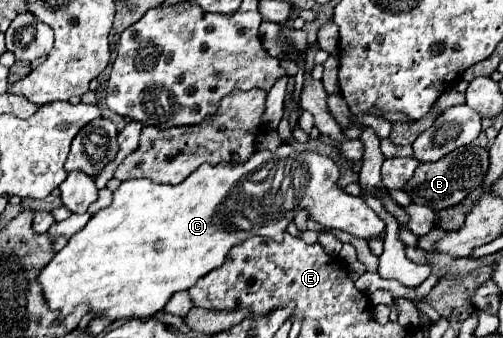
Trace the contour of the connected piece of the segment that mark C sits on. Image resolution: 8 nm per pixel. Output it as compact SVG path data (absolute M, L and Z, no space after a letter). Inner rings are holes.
M283 142L275 152L255 152L253 158L249 158L245 164L235 164L235 162L223 162L223 164L217 164L217 166L211 166L211 164L201 164L193 174L189 174L181 184L157 184L157 182L151 182L147 178L135 178L135 180L125 180L115 192L113 192L113 202L107 206L107 208L101 208L97 214L91 216L91 220L87 222L87 226L77 232L75 236L71 236L71 240L65 244L63 250L59 250L55 254L55 258L39 272L37 276L37 282L41 284L43 288L43 296L45 296L45 302L49 306L49 310L55 310L59 312L59 322L65 320L65 316L69 312L73 312L77 306L81 304L87 304L89 306L89 312L95 318L109 318L109 320L121 320L121 318L145 318L145 316L151 316L151 314L157 314L159 310L163 310L163 306L167 304L167 300L175 294L175 292L181 292L181 290L187 290L191 288L201 276L205 276L207 272L219 268L227 256L227 252L245 240L245 232L247 234L259 234L259 236L271 236L271 238L279 238L279 234L283 234L287 230L287 224L289 220L295 218L297 210L305 208L309 212L309 218L313 218L315 222L319 222L323 228L327 230L333 230L333 228L339 228L343 232L349 232L351 236L355 238L363 238L363 240L369 240L369 238L377 238L379 234L383 234L385 230L385 222L357 196L349 196L345 194L337 184L337 178L339 178L339 168L337 164L327 158L327 156L321 156L321 154L313 154L313 152L299 152L295 146Z

